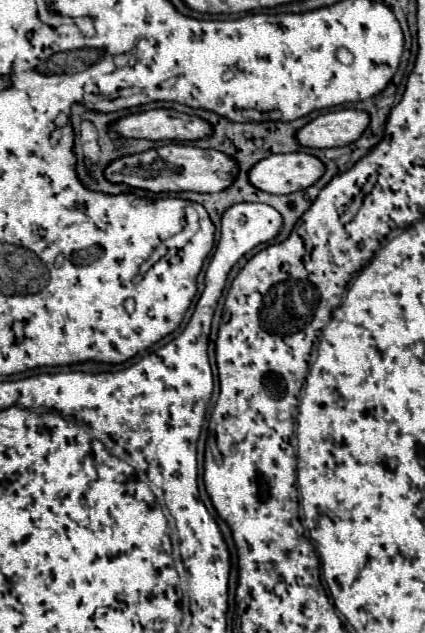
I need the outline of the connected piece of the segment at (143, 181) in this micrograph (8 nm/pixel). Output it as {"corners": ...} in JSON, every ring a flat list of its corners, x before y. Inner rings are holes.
{"corners":[[167,144,141,154,121,156,107,166,105,176,111,182,125,182,129,186,151,192,221,192,231,186,235,172,239,172,239,164,235,164,231,156,219,150,203,150,187,144]]}

